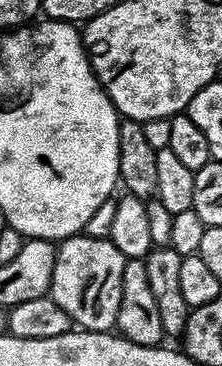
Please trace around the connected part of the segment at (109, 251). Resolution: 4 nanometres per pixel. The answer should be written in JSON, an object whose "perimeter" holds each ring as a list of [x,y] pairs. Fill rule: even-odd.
{"perimeter":[[[78,234],[71,236],[67,240],[60,241],[57,244],[57,257],[55,258],[55,274],[51,274],[51,286],[49,287],[49,295],[59,307],[62,308],[63,314],[70,316],[74,325],[78,329],[86,332],[107,332],[110,331],[117,323],[117,315],[119,314],[119,298],[121,297],[121,287],[123,286],[123,266],[126,258],[123,254],[119,254],[119,250],[115,250],[115,246],[107,238],[95,238],[94,236],[86,236]]]}

